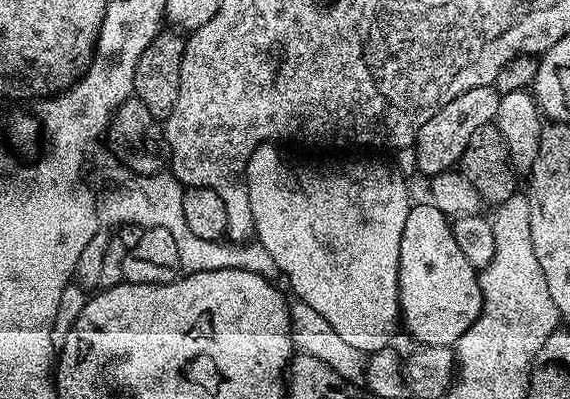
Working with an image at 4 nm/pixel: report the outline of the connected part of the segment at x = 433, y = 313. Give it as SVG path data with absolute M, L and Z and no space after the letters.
M431 203L414 204L403 227L403 243L399 243L399 303L403 329L406 329L421 347L456 346L463 331L467 331L467 327L471 327L471 323L475 323L475 319L479 319L481 314L483 295L478 270L473 269L471 263L467 263L467 259L460 253L450 218Z

